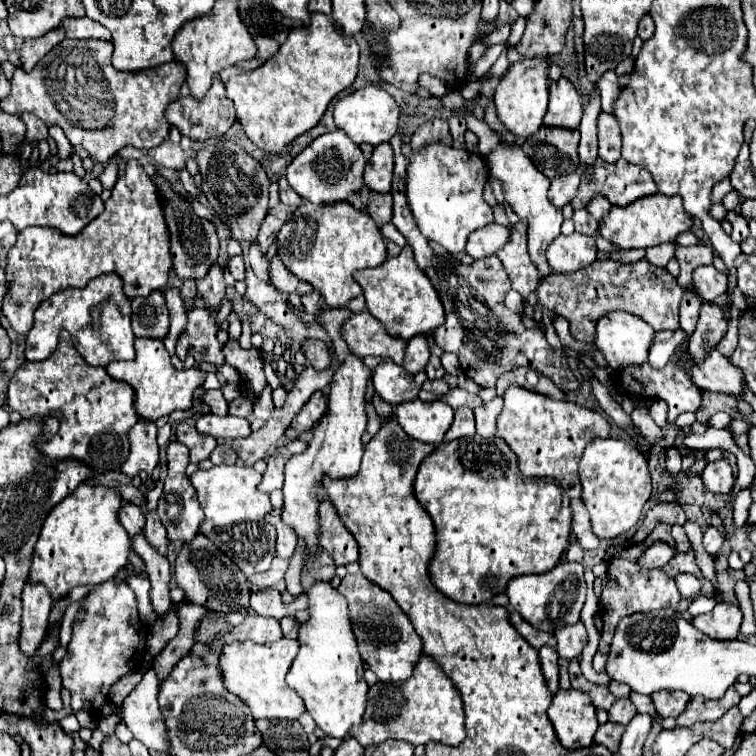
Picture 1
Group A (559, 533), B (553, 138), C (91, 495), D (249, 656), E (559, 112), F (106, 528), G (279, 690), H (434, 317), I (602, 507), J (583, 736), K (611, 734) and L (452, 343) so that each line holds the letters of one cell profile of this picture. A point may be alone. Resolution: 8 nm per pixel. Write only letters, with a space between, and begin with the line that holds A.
A
B
C F
D G
E
H
I
J
K
L

